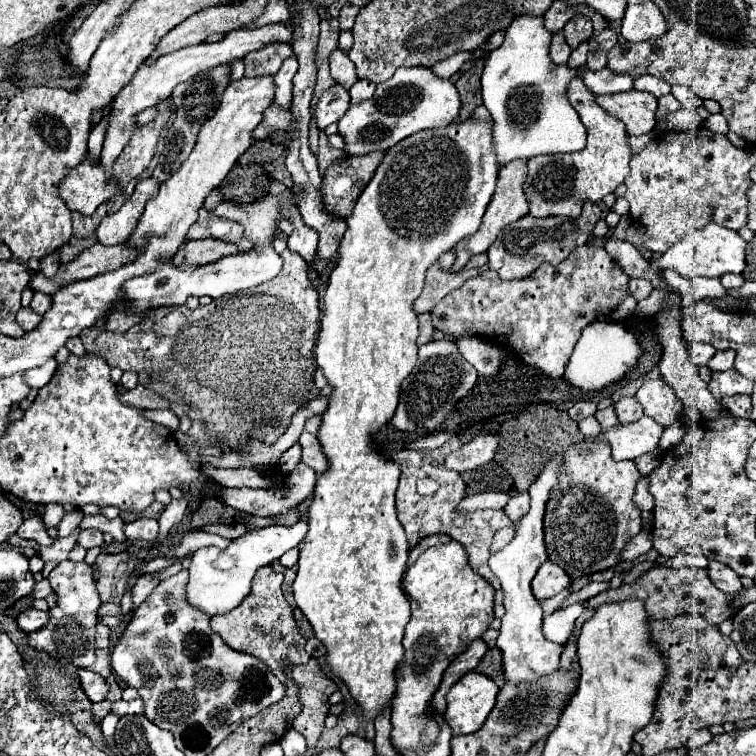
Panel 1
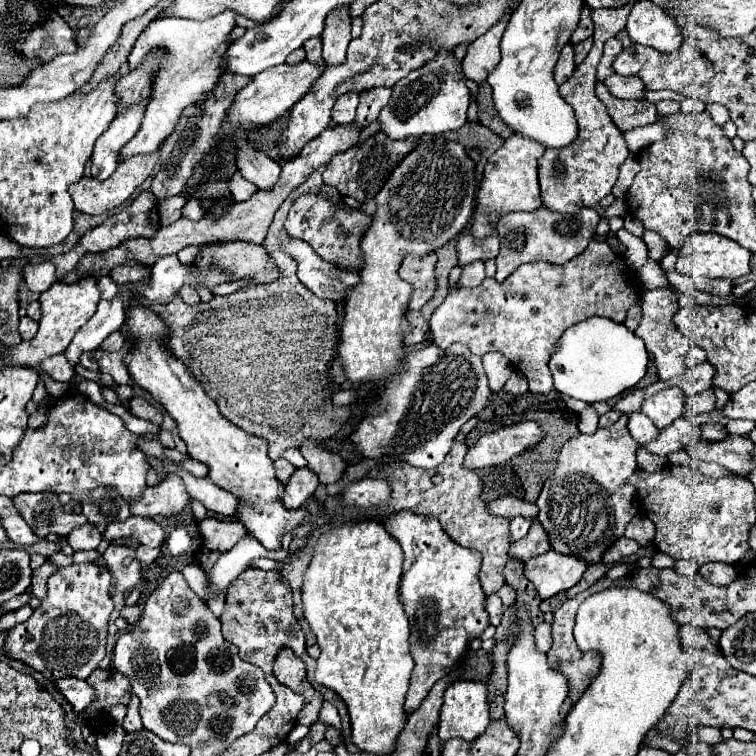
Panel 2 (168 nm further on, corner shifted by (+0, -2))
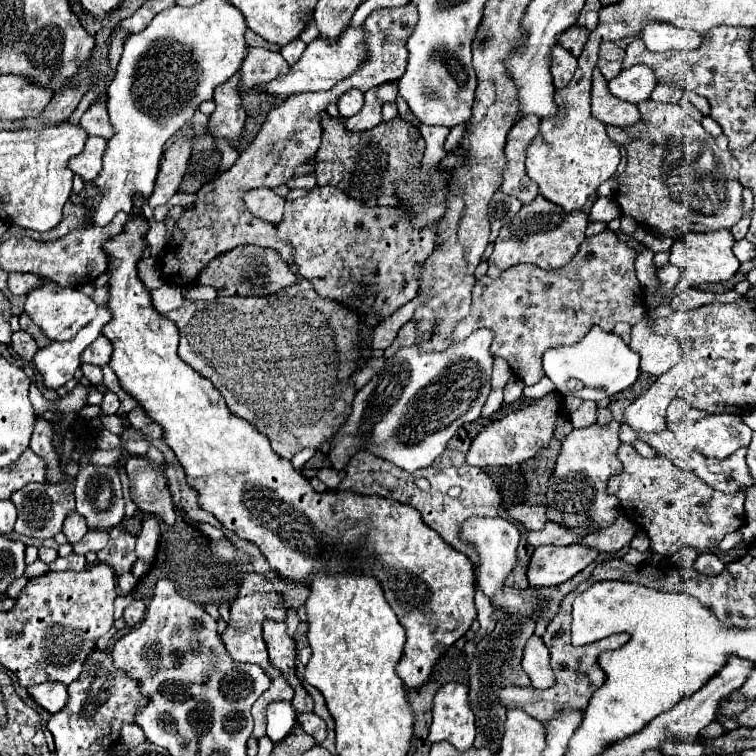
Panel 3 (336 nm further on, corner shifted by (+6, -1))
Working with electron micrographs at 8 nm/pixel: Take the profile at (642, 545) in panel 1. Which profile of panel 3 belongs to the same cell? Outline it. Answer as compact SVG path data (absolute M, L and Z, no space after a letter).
M620 515L612 527L604 529L604 531L590 533L590 535L582 537L580 543L586 545L586 547L596 549L598 553L614 555L620 549L624 549L626 545L630 545L630 541L636 535L636 531L638 531L638 527L626 515Z

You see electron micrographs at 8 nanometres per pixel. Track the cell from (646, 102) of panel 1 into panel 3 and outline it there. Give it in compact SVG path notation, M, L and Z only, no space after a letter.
M598 69L592 73L592 115L604 125L632 127L640 121L640 111L634 103L622 101L608 91L608 81L600 75Z

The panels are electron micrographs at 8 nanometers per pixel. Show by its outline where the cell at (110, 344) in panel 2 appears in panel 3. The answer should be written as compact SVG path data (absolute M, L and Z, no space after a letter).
M100 335L100 339L96 339L96 343L92 343L84 353L82 353L82 363L92 363L92 365L104 365L110 361L112 355L112 343Z

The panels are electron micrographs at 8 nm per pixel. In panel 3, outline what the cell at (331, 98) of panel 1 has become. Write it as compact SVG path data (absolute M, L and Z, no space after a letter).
M346 91L340 99L338 99L338 111L340 111L340 117L348 119L352 115L356 115L364 105L364 93L362 91Z

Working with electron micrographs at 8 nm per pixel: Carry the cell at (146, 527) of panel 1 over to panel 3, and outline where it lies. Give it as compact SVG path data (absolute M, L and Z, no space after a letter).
M92 529L92 531L88 531L88 535L84 535L84 539L80 543L74 545L74 551L80 555L86 555L88 551L100 551L108 541L110 541L108 531Z

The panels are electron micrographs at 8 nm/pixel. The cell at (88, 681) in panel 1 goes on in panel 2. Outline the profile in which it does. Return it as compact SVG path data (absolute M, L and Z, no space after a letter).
M62 678L62 680L56 680L54 684L76 712L82 712L94 700L94 688L86 680Z

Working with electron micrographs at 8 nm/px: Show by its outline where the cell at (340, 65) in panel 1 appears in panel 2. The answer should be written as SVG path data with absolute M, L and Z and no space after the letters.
M344 4L342 8L334 8L330 16L326 16L324 32L322 32L322 44L324 44L324 62L328 66L338 66L346 60L346 50L352 40L350 36L350 4Z

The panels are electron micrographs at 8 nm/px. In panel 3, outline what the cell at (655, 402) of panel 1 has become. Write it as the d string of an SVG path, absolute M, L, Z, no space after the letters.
M670 373L660 375L654 385L640 395L624 413L624 423L634 431L662 431L666 429L666 409L676 397L678 383Z

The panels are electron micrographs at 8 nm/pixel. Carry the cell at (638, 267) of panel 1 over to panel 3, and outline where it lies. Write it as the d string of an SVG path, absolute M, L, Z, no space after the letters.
M720 229L714 233L686 233L684 237L680 237L670 249L670 263L676 265L682 273L678 291L692 285L728 281L740 267L740 261L732 253L732 245L734 245L734 237L728 229Z

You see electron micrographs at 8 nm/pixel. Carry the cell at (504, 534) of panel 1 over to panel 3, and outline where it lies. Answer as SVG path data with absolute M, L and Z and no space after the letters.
M546 523L542 529L526 533L526 545L530 547L540 547L540 545L560 547L560 545L572 545L572 543L576 543L576 535L572 535L572 531L564 531L564 527L554 523Z

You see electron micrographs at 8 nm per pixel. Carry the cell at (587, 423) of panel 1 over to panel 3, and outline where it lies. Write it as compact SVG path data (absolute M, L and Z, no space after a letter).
M582 403L572 415L570 421L574 427L588 427L596 423L596 403Z

